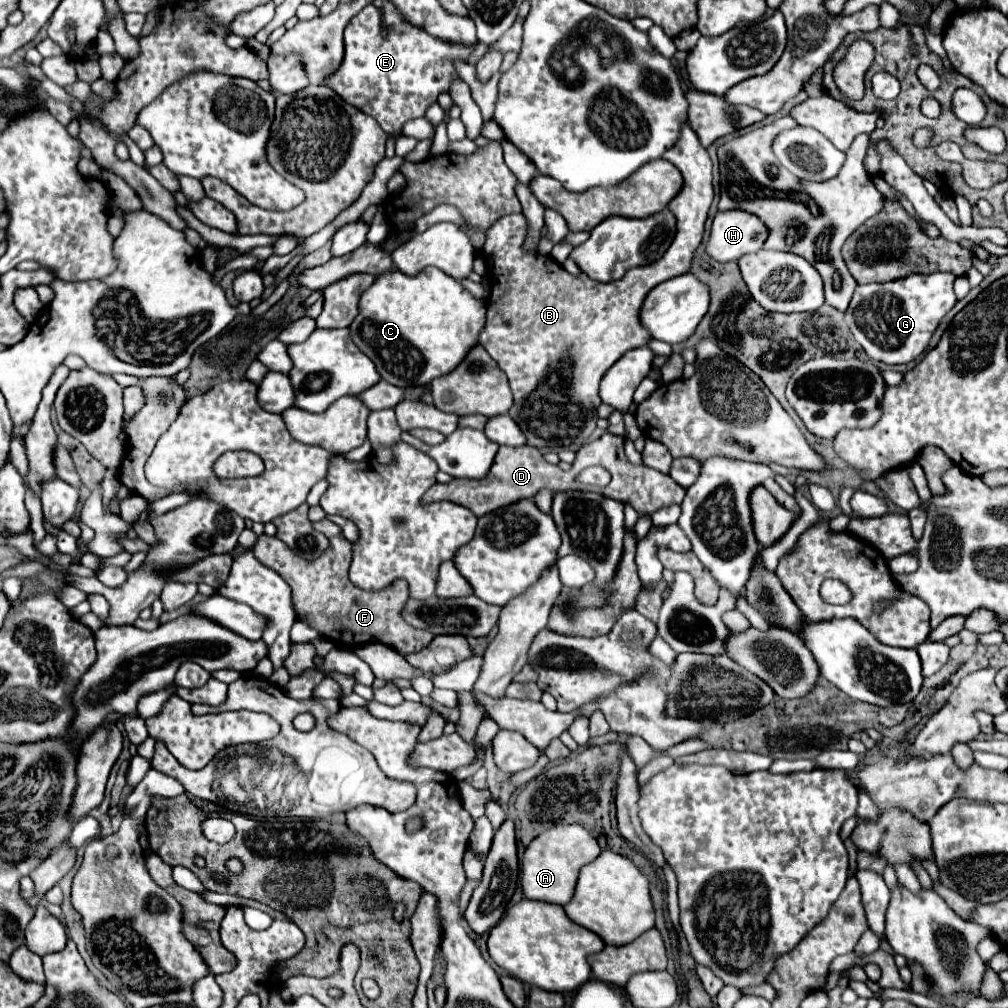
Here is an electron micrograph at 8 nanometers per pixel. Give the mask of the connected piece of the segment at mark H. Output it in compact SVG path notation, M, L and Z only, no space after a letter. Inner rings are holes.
M743 210L717 212L705 252L717 262L731 262L761 250L765 238L767 228L757 216Z

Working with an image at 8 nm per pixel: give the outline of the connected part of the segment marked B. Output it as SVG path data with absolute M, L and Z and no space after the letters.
M683 124L675 148L667 150L663 158L683 174L681 190L669 202L669 210L677 218L677 236L659 262L631 268L621 280L601 284L587 274L575 278L551 256L523 252L527 230L523 214L503 216L487 230L483 256L491 278L491 294L479 342L507 374L513 390L509 416L523 430L527 444L535 448L573 444L579 440L581 430L589 430L589 434L595 430L601 376L625 352L651 340L649 332L639 324L639 308L645 294L653 286L689 270L713 202L711 158L689 124Z

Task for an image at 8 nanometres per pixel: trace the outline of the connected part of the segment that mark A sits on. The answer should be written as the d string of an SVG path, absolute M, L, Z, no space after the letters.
M559 824L551 830L539 834L525 848L521 862L521 888L525 898L543 900L551 904L567 904L573 898L575 882L581 866L593 862L601 854L597 840L579 824Z

